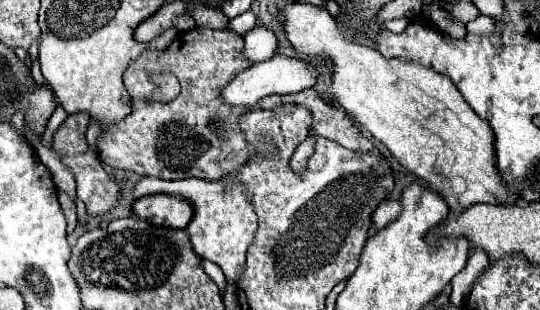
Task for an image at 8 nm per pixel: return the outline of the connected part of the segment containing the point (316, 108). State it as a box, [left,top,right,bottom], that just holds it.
[261,88,373,150]

